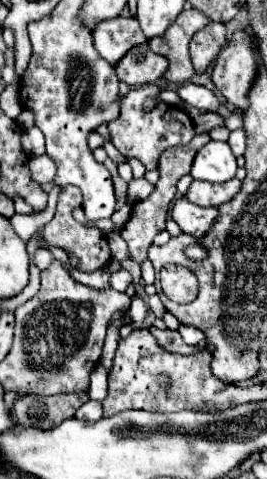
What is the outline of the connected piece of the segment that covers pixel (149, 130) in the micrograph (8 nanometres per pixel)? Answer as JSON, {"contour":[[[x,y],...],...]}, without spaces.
{"contour":[[[144,85],[140,89],[132,89],[124,99],[122,99],[122,109],[120,109],[120,117],[116,121],[108,123],[110,129],[110,137],[114,147],[126,155],[126,157],[136,157],[146,169],[156,169],[158,167],[158,159],[160,155],[176,145],[186,145],[192,141],[194,133],[194,123],[192,119],[178,107],[160,103],[154,111],[144,111],[142,103],[148,97],[158,95],[160,89],[154,85]]]}

